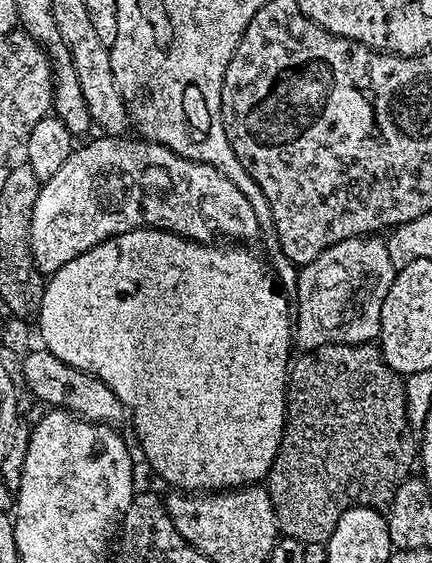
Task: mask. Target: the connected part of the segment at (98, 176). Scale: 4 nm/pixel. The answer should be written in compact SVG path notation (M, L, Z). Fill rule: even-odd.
M97 135L84 146L73 148L70 159L62 163L61 169L46 179L34 202L34 216L30 222L30 251L38 271L45 275L57 273L70 259L78 259L86 251L98 247L108 237L117 237L135 229L165 229L189 241L212 243L216 237L229 237L232 243L252 243L262 226L254 207L214 167L201 161L191 161L156 141L135 139L128 141L125 136L109 137Z

